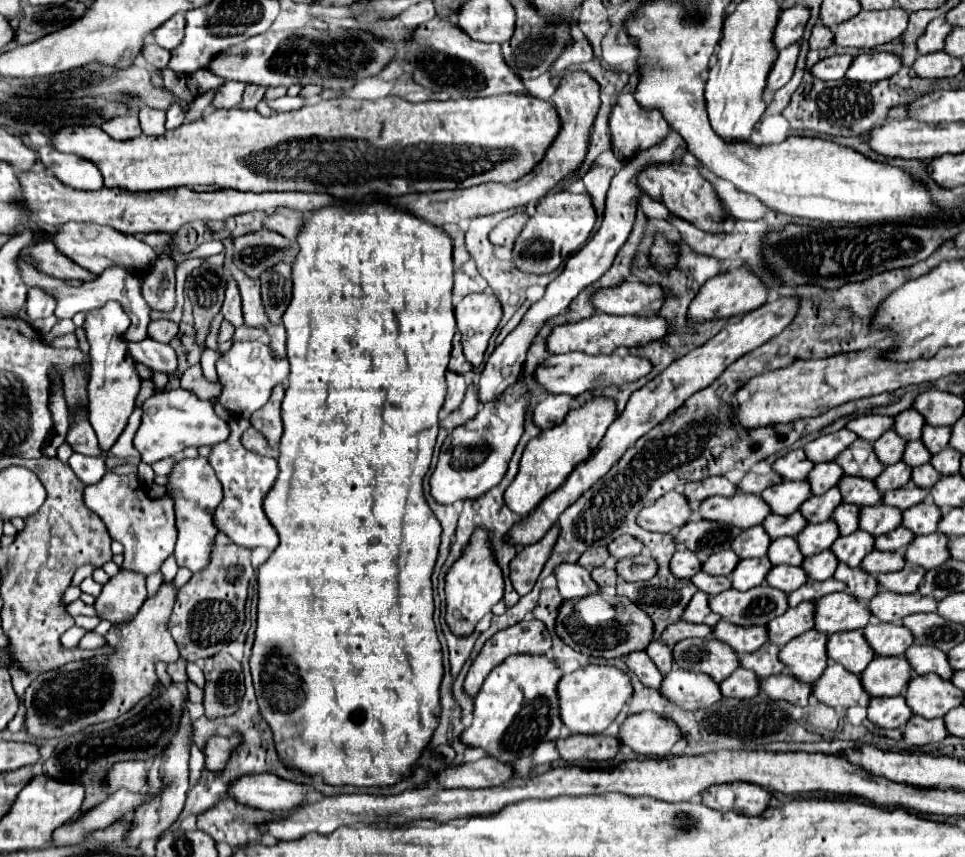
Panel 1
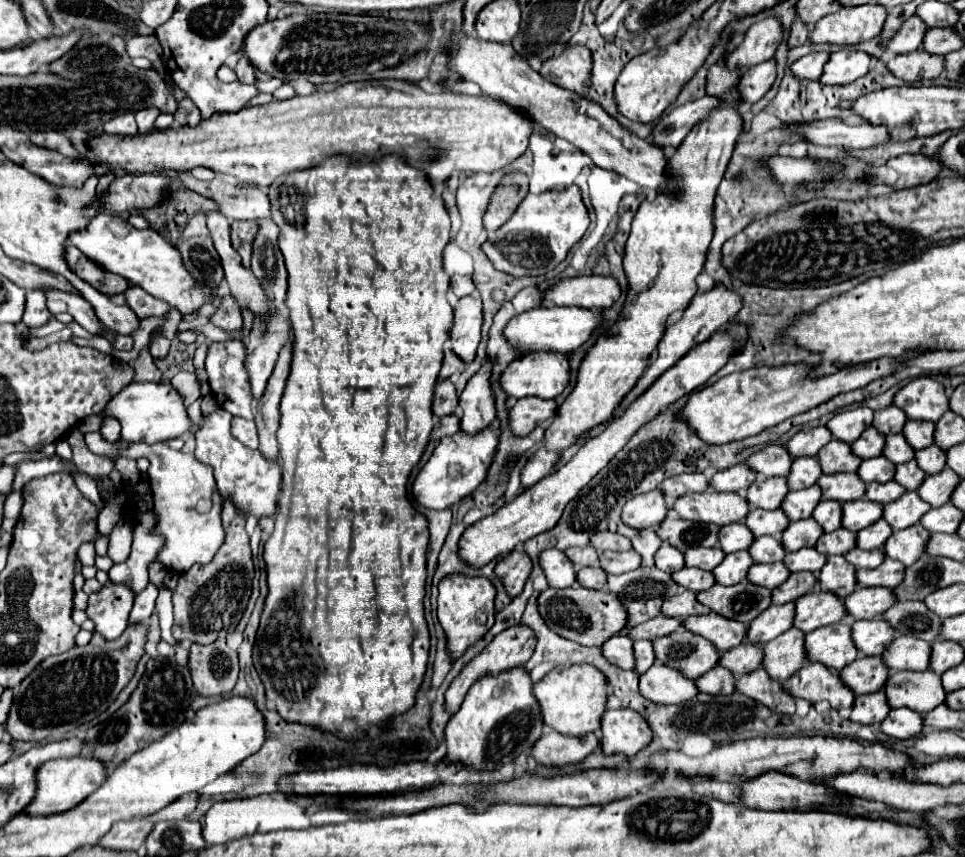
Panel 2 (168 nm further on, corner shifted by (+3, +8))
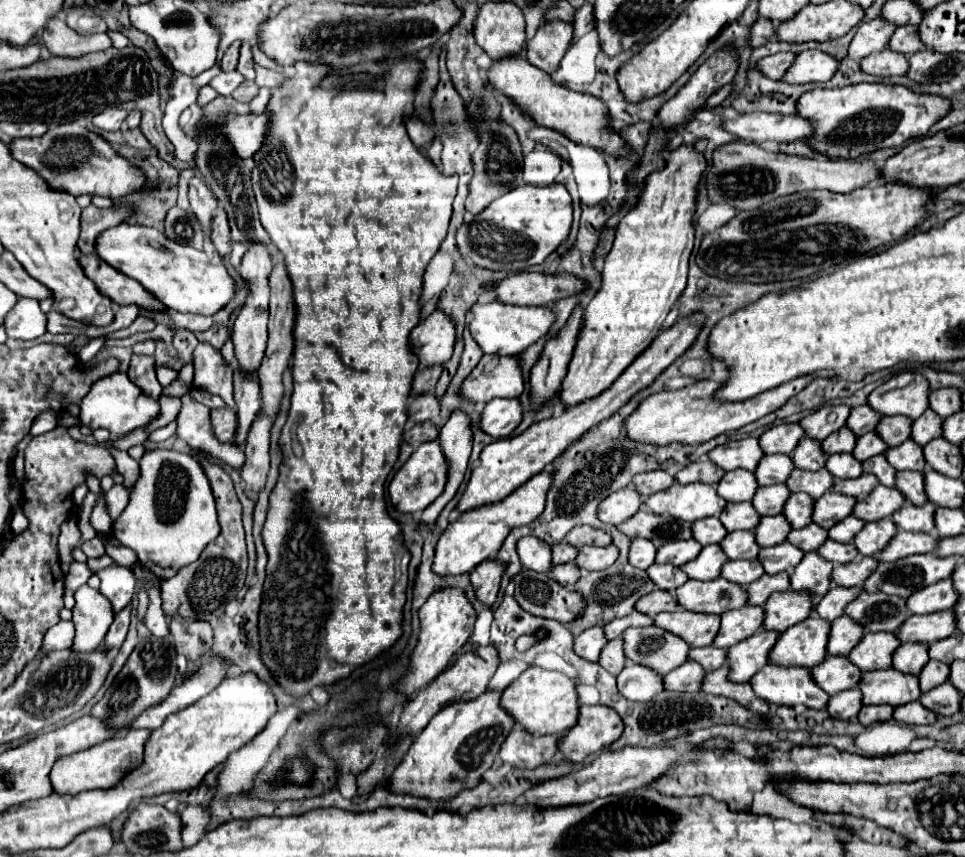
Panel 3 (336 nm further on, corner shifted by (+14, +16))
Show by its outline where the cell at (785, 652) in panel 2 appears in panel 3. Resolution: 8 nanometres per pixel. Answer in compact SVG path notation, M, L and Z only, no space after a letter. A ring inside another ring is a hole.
M762 630L730 646L726 652L726 658L730 664L728 680L748 682L760 668L764 668L764 664L768 662L768 652L772 644L776 644L776 640L778 640L776 632Z

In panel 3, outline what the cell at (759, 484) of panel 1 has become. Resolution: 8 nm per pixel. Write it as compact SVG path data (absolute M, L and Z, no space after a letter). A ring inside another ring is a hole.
M700 458L700 460L688 464L686 468L682 468L682 470L676 474L676 482L678 482L678 484L704 482L704 484L716 486L722 476L724 476L724 470L722 470L722 468L716 468L716 464L712 464L708 458Z

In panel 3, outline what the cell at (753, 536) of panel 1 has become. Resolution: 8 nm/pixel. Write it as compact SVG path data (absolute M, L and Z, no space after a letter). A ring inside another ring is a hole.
M714 516L692 522L692 538L694 538L700 546L718 544L726 534L728 534L726 528L724 528L724 526L720 524L720 520L714 518Z

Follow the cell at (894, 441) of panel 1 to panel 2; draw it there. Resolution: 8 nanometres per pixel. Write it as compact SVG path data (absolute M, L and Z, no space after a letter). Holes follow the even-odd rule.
M871 426L871 428L867 428L861 436L859 436L859 440L855 440L853 444L851 444L851 448L853 448L853 452L857 454L857 456L861 456L861 458L875 458L875 456L879 456L881 452L883 452L883 444L885 444L885 436L881 434L881 432L875 432L875 428Z

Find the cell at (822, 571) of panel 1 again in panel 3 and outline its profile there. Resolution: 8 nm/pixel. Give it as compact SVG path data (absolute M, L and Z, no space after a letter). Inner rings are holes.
M782 542L778 546L772 546L772 548L760 548L760 564L764 568L764 572L768 576L774 576L778 572L788 572L792 570L800 560L802 560L804 552L796 546L792 546L790 542Z

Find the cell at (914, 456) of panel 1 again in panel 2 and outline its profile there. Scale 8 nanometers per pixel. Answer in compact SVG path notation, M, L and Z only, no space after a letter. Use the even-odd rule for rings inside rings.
M891 434L887 436L883 456L887 456L893 464L903 464L915 458L915 450L907 444L907 440L903 440L903 434Z

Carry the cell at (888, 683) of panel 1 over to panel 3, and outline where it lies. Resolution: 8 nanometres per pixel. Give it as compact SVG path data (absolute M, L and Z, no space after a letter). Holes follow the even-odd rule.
M826 656L822 664L810 670L810 674L828 696L856 688L862 676L860 668L856 668L846 656Z

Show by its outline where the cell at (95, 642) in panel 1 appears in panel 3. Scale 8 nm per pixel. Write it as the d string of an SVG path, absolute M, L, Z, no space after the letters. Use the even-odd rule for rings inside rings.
M60 620L58 624L54 624L46 636L44 636L44 644L42 644L42 654L48 656L54 650L64 650L70 648L74 640L74 622L72 620Z

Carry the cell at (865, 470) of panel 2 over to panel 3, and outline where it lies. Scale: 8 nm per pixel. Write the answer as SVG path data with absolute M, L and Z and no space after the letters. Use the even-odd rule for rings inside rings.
M832 454L824 466L834 478L858 478L862 474L862 464L852 454Z

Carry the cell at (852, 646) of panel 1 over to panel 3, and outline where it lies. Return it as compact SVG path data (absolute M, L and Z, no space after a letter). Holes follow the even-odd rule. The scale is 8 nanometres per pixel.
M808 616L800 624L782 632L772 646L768 660L776 666L814 668L826 658L830 624L820 616Z

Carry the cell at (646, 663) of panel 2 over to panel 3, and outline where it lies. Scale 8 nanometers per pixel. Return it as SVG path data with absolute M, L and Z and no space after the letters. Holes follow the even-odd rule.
M616 638L616 640L610 640L604 650L600 652L600 660L598 664L602 668L606 668L612 676L618 676L618 672L626 666L626 656L624 656L624 650L622 650L622 640Z

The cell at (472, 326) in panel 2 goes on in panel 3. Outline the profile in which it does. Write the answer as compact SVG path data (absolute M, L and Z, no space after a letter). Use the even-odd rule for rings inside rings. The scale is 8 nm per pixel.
M436 310L424 322L420 322L412 334L410 344L420 366L436 366L450 360L454 350L454 326L452 320Z

